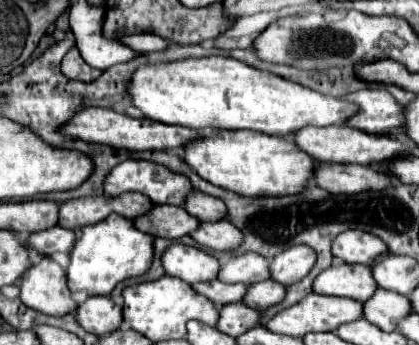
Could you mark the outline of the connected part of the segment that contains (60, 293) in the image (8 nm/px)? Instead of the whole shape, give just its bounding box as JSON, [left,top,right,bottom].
[19,259,79,317]

